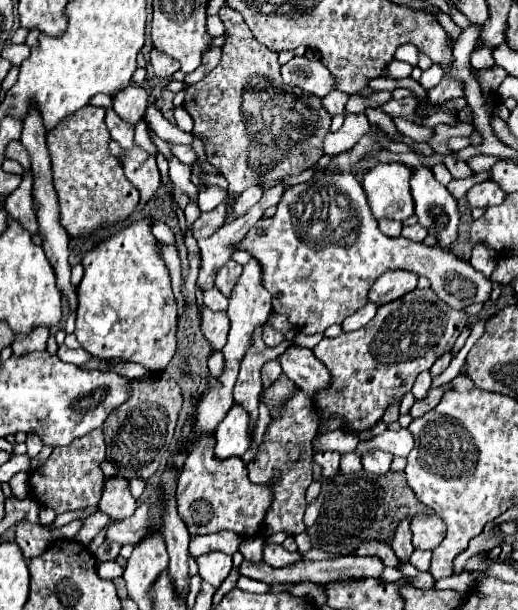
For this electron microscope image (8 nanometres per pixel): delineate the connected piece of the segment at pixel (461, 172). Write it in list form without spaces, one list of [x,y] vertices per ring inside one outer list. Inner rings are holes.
[[[447,157],[447,159],[445,159],[445,165],[447,165],[447,169],[451,171],[451,175],[453,175],[455,179],[465,179],[465,177],[475,175],[475,173],[467,167],[465,161],[455,161],[453,157]]]

